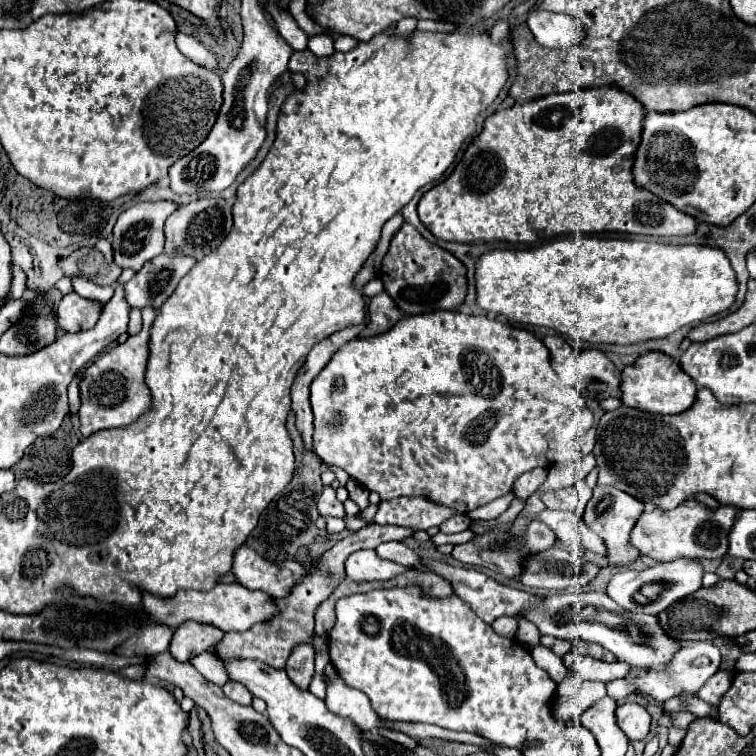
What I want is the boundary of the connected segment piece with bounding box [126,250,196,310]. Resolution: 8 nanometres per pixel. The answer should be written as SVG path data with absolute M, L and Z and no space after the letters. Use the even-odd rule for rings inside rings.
M180 250L174 254L162 252L152 258L144 268L126 284L128 304L134 308L154 306L160 308L166 298L176 290L182 276L196 264L194 256L188 256Z

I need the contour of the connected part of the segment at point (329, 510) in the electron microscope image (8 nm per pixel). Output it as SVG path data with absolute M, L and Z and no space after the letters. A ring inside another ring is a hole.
M324 486L322 494L318 498L318 512L322 516L340 516L340 518L346 516L344 506L342 506L342 502L338 502L336 492L334 492L332 486Z

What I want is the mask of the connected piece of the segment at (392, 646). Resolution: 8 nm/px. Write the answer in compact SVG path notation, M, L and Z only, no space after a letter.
M394 586L350 594L336 602L336 624L328 636L330 662L342 680L362 690L380 718L436 724L440 728L474 732L502 746L522 748L530 742L544 744L560 732L552 718L556 684L534 664L530 652L516 640L498 636L484 624L460 596L432 598L420 586Z

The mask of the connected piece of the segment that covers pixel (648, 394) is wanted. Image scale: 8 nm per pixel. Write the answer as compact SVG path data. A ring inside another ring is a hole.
M646 352L636 358L634 364L628 364L622 370L622 384L620 384L620 400L624 406L638 408L650 414L680 414L692 406L696 398L696 384L688 374L664 352Z

